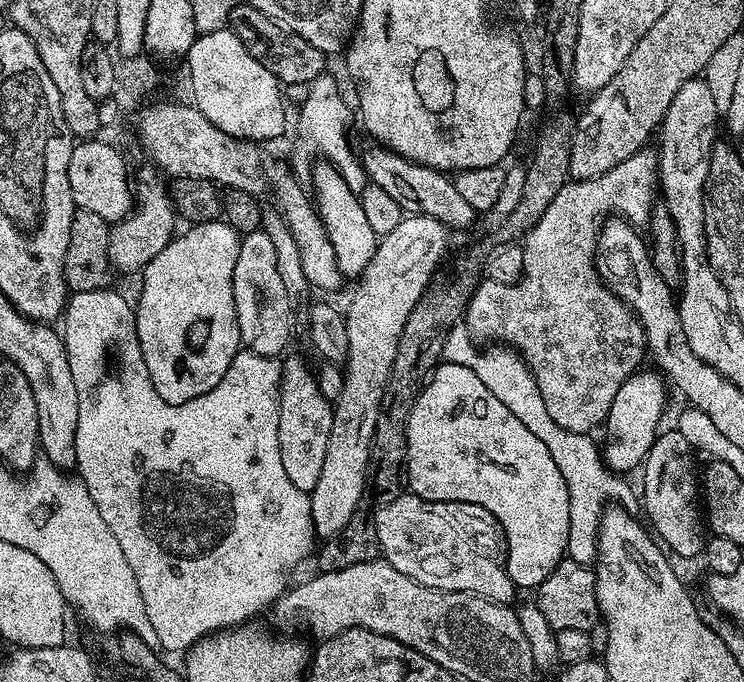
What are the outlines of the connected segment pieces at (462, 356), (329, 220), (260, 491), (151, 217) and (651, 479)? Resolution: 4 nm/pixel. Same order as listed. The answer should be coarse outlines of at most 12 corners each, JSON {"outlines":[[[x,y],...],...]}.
{"outlines":[[[458,323],[443,359],[478,374],[550,450],[570,494],[567,559],[591,565],[609,502],[638,500],[583,432],[562,430],[519,352]],[[335,164],[312,168],[340,273],[359,278],[378,237]],[[72,292],[75,471],[165,652],[317,539],[279,359],[173,406],[133,305]],[[155,167],[141,170],[135,207],[108,230],[115,271],[143,273],[178,217]],[[664,430],[642,465],[659,543],[699,557],[706,528],[694,450]]]}

